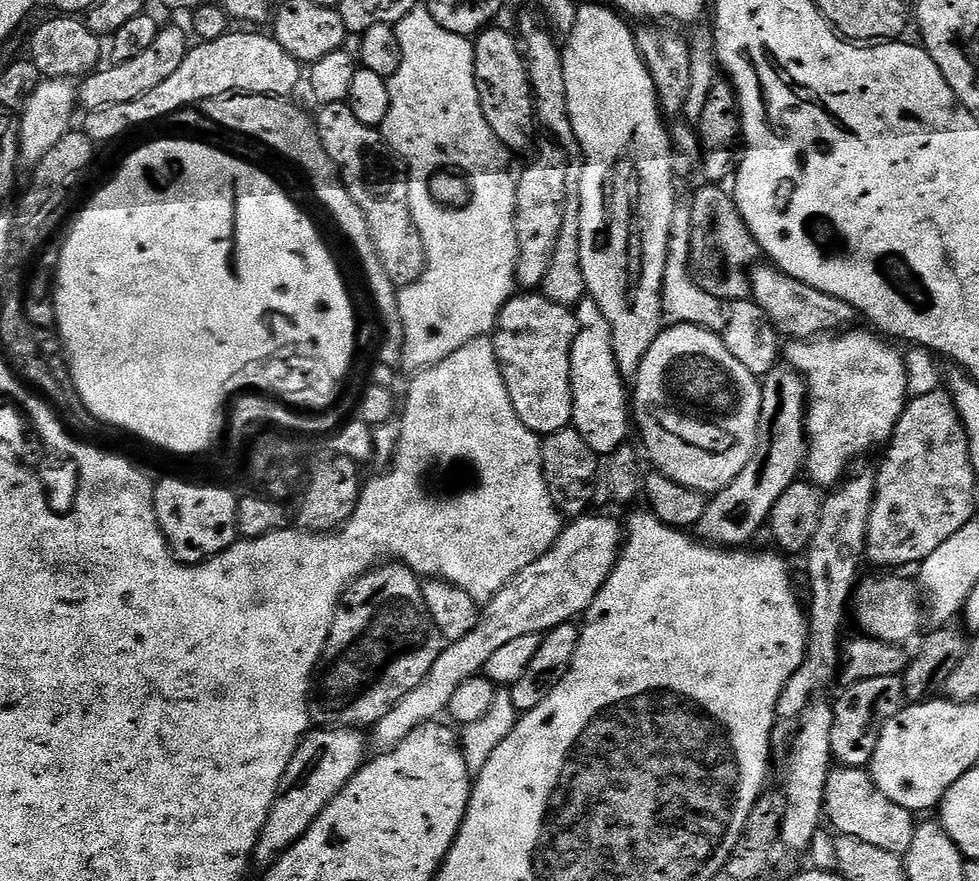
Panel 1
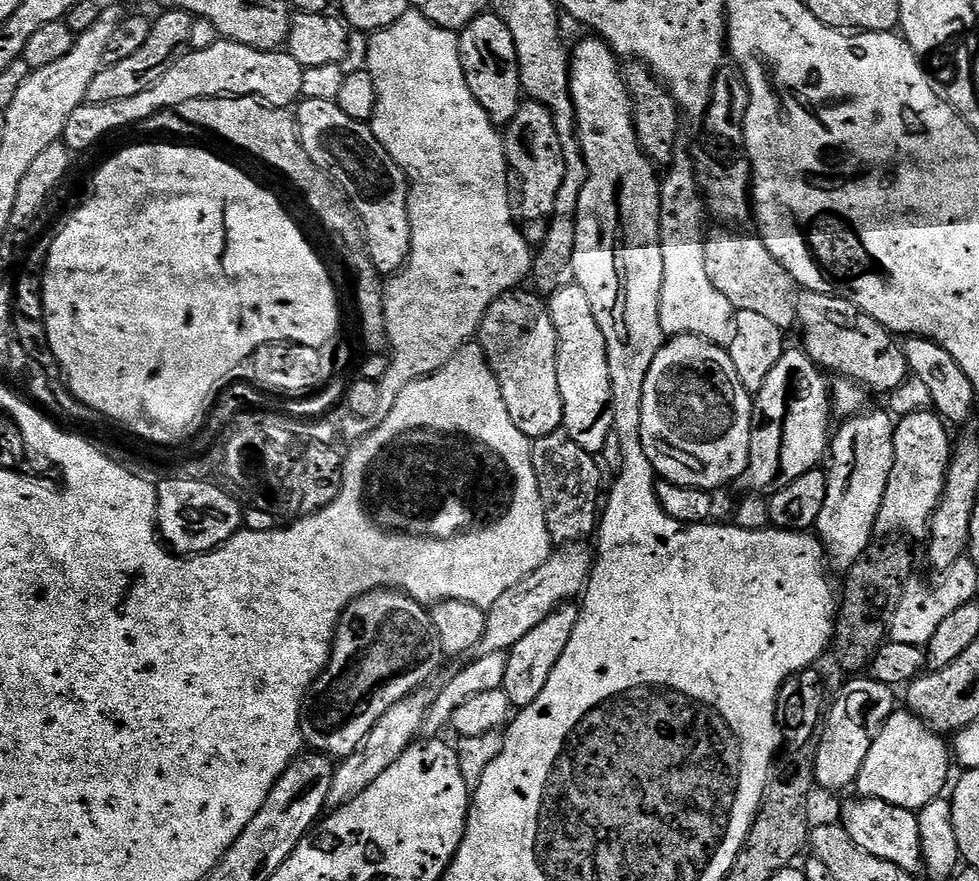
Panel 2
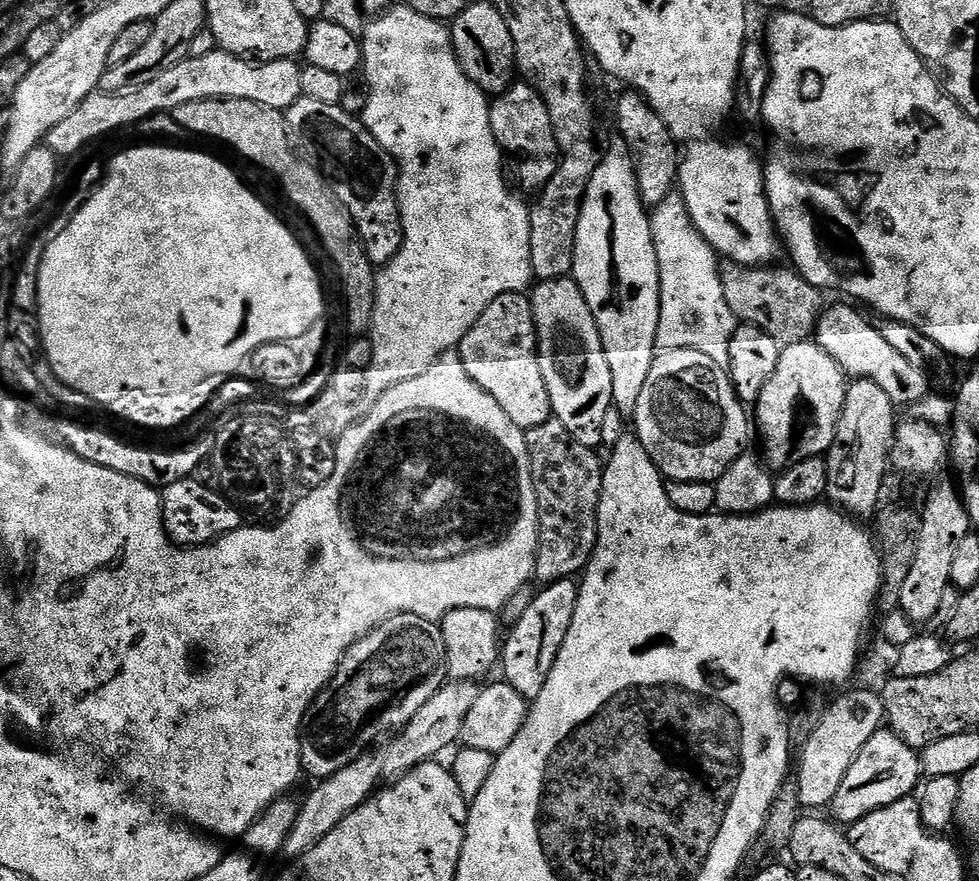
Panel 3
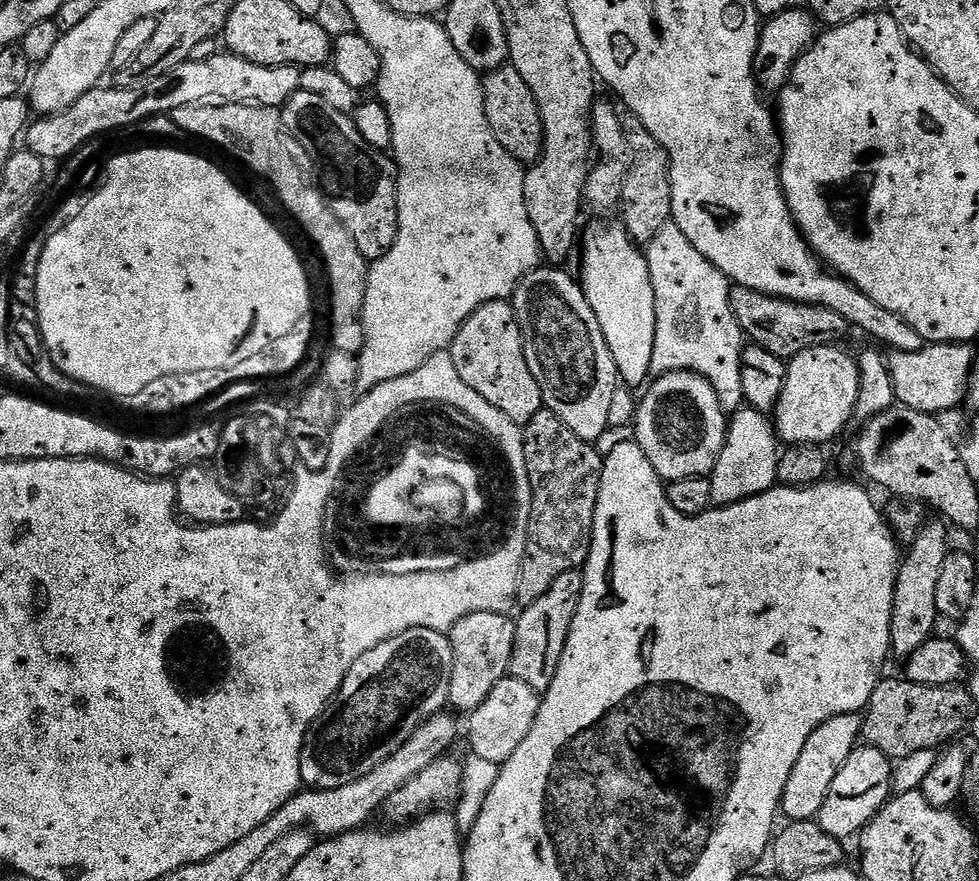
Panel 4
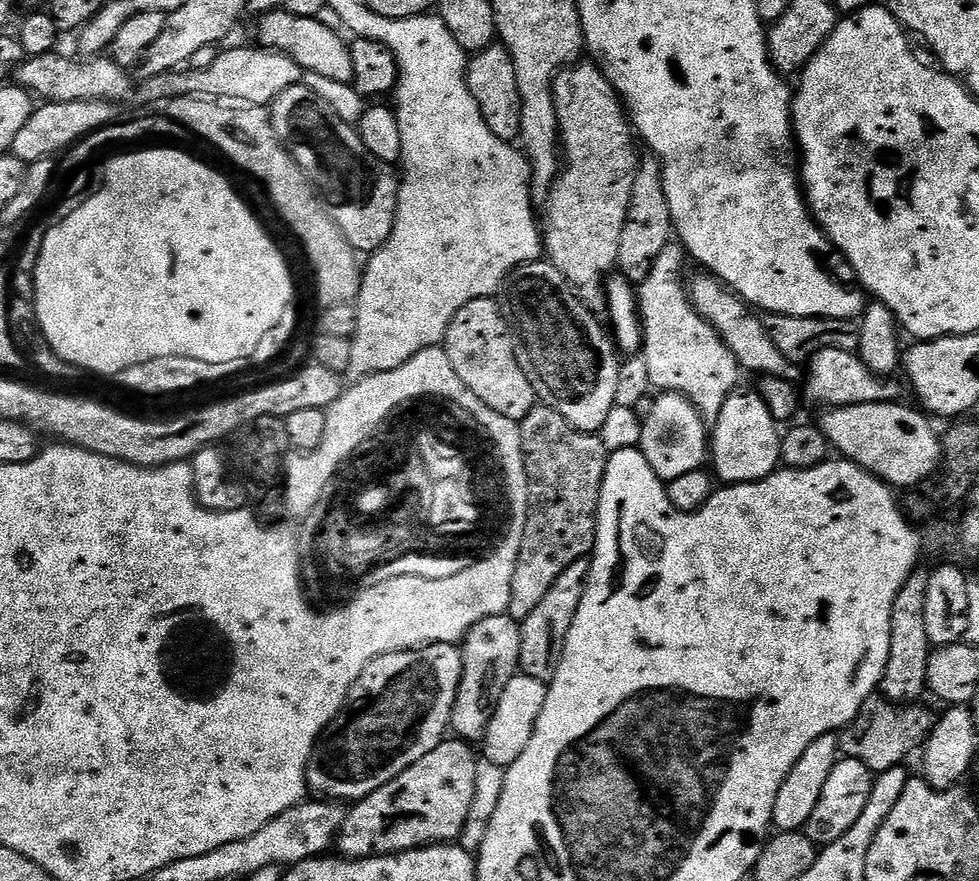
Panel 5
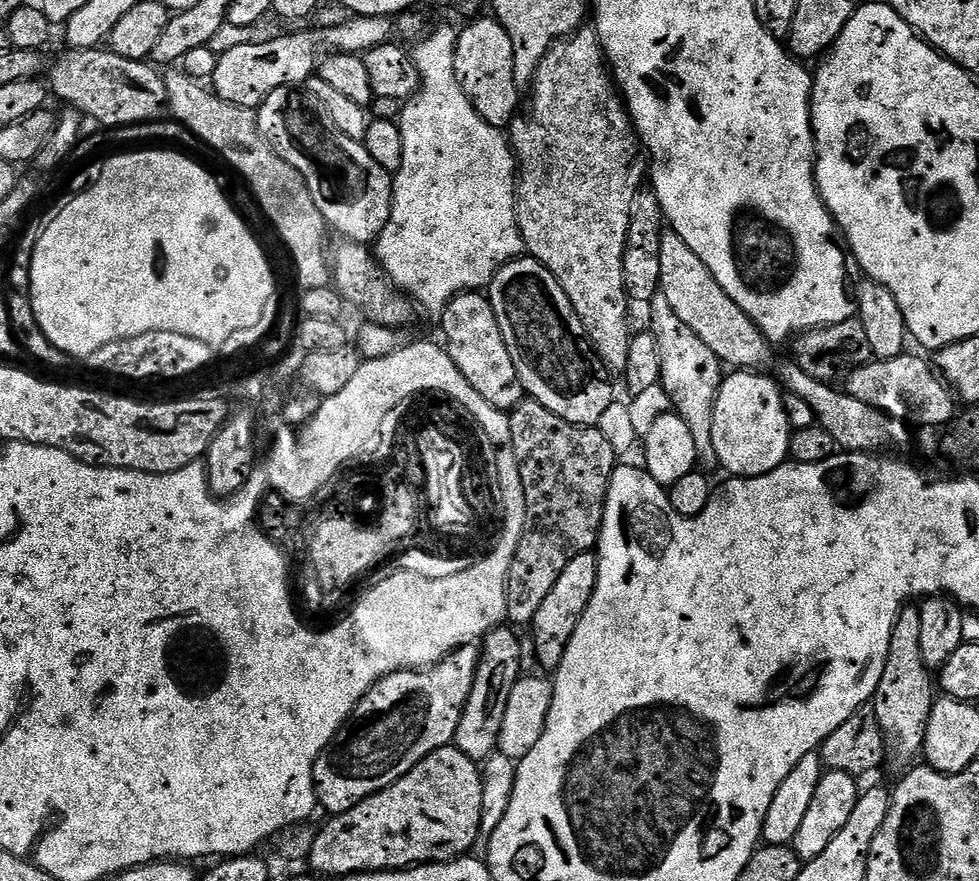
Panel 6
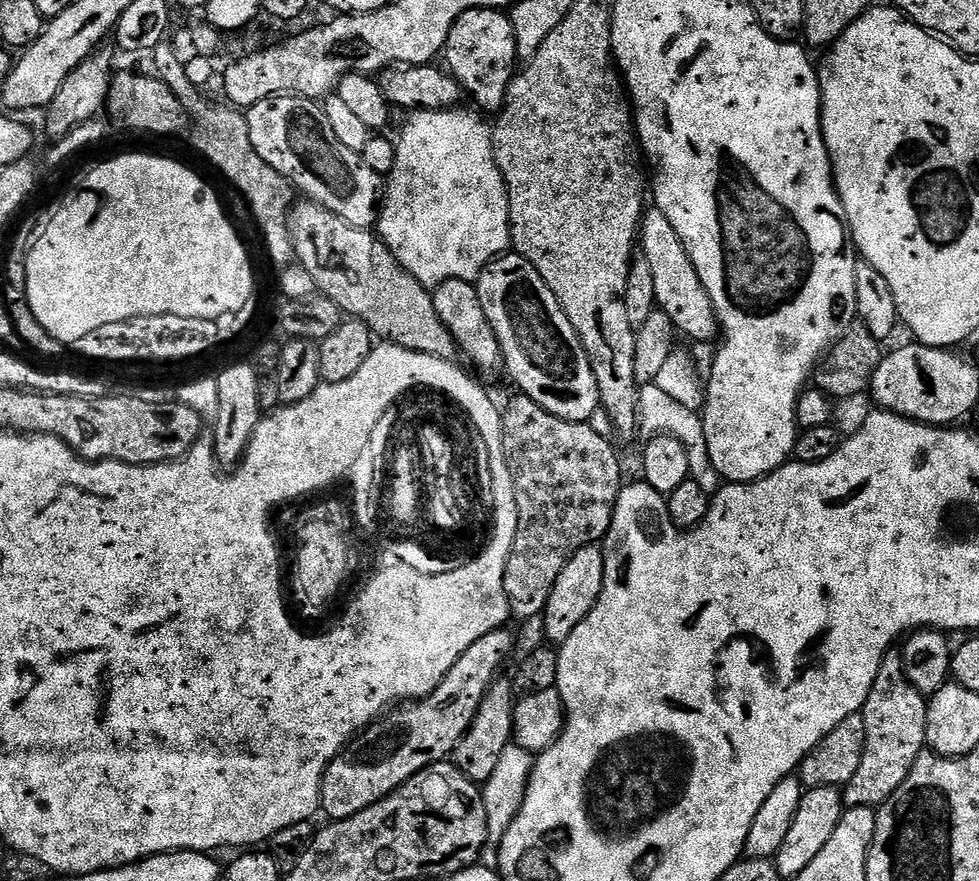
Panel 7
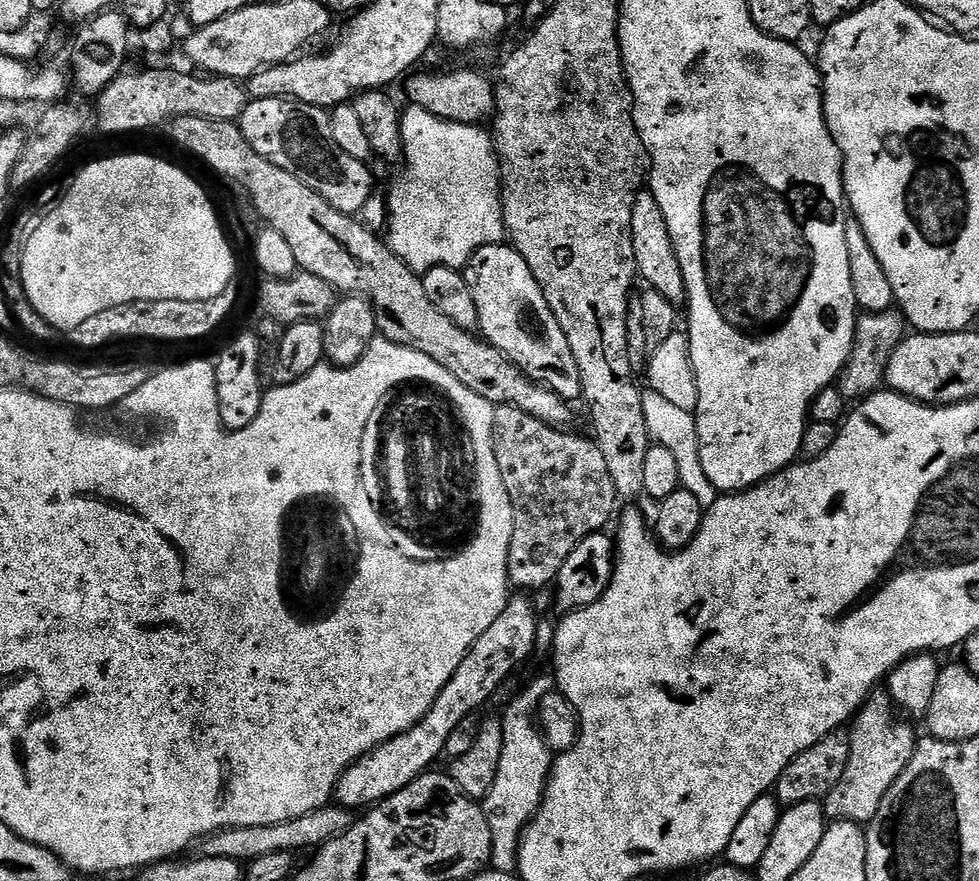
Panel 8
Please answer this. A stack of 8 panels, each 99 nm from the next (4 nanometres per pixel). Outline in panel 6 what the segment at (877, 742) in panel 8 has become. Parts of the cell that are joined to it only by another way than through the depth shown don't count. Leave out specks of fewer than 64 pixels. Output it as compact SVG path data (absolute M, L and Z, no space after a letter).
M919 607L901 608L890 634L890 650L882 670L882 678L870 701L870 710L876 716L887 751L891 755L893 752L900 760L912 760L921 755L930 710L934 703L934 676L922 658L922 646L918 639L921 634L922 618Z

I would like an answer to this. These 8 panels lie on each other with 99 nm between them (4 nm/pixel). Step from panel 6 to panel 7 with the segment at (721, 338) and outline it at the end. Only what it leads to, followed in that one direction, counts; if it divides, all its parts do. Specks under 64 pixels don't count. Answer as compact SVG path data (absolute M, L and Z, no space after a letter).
M655 206L649 207L640 218L638 248L644 251L641 252L642 259L649 263L651 277L654 278L655 307L664 312L666 318L670 318L681 337L715 341L718 325L710 294L706 294L702 278L698 278L698 270L694 270L694 262L690 262L690 254L686 254L686 246L682 246L674 226L670 226L670 218L666 218L666 214L662 214L662 210Z

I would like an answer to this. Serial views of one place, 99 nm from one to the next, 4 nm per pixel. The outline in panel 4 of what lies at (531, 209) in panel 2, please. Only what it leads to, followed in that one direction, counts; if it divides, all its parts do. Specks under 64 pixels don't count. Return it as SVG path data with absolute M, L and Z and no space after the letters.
M511 63L487 73L482 83L486 122L490 122L490 130L494 130L494 138L498 138L498 142L506 146L510 155L521 164L525 166L535 164L544 150L544 131L542 118L538 114L538 102L534 94L530 94L530 86L526 86L522 74L518 74L518 70L513 68Z

